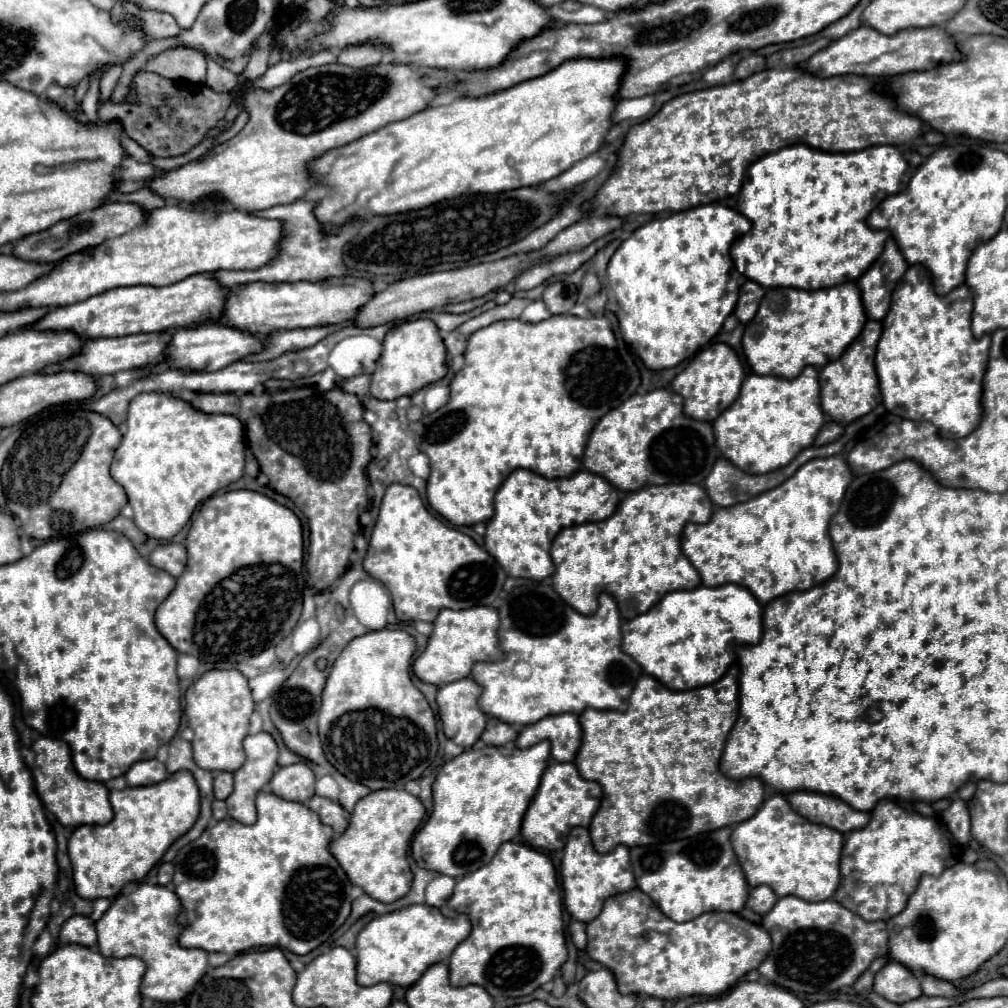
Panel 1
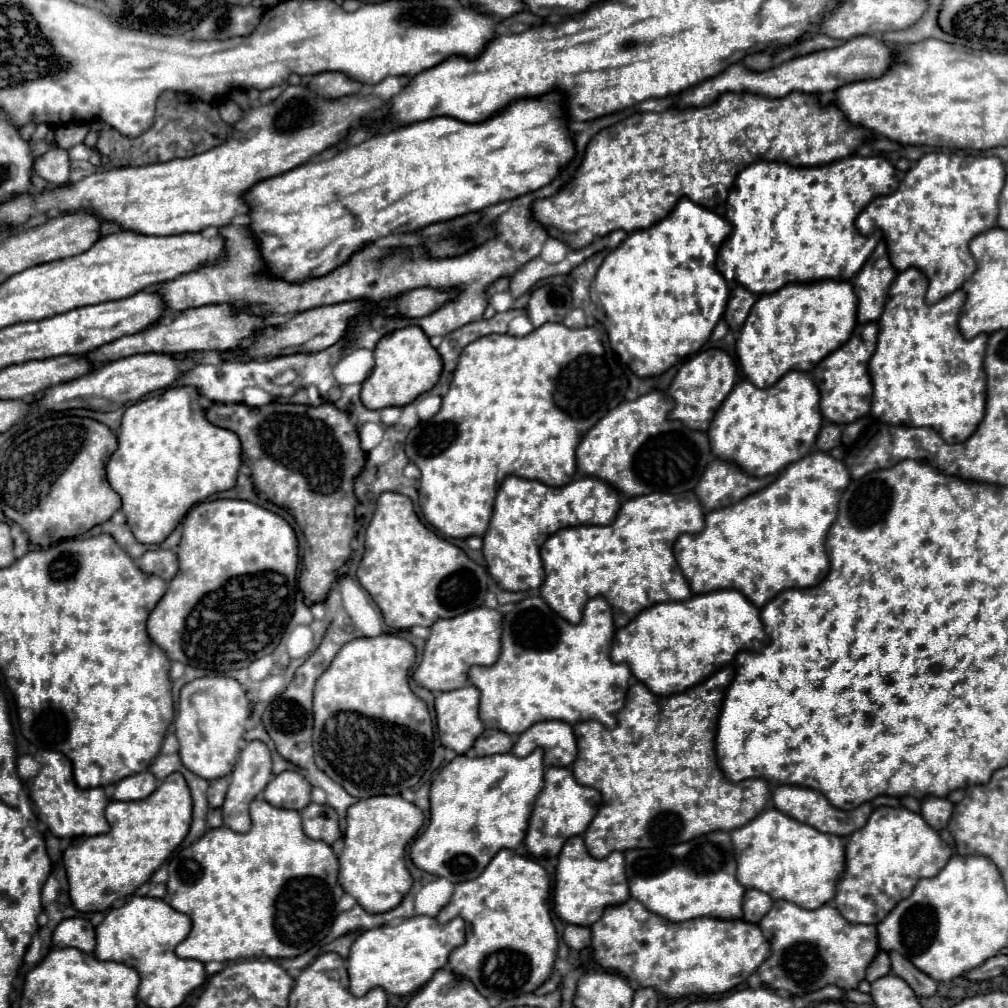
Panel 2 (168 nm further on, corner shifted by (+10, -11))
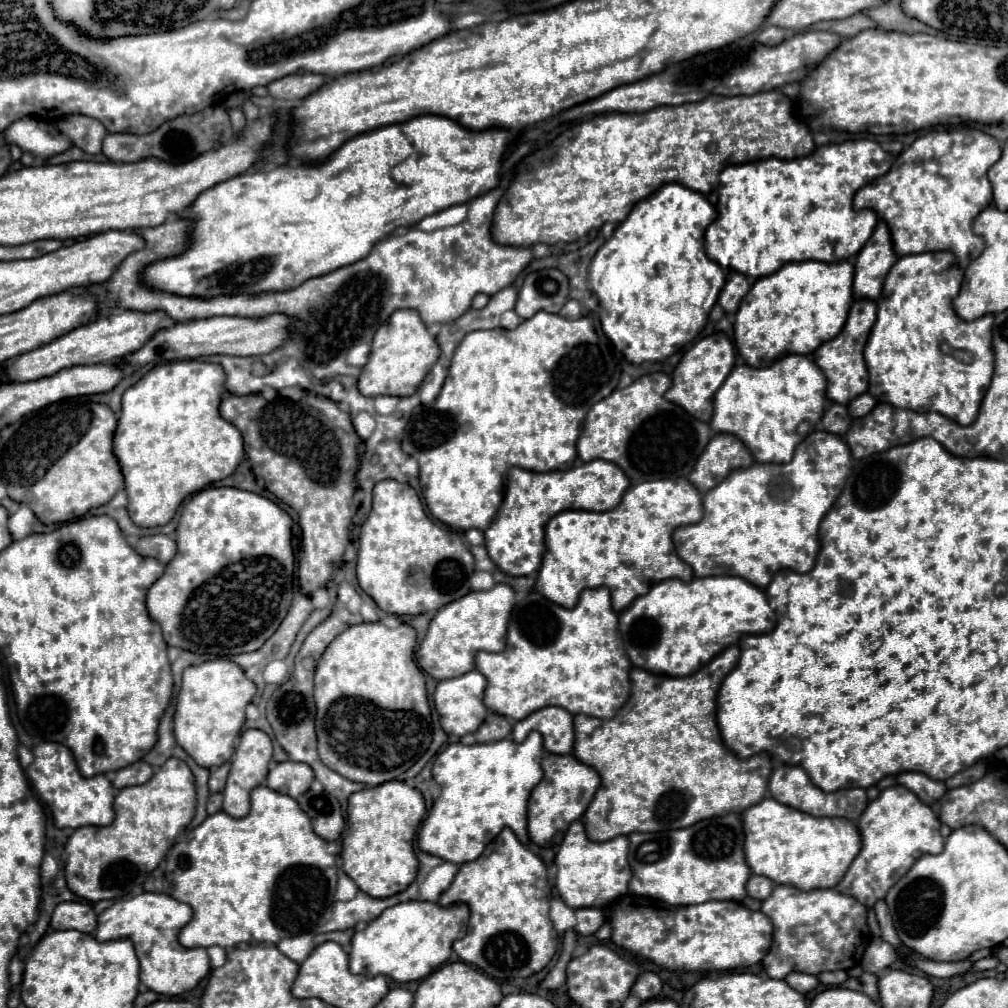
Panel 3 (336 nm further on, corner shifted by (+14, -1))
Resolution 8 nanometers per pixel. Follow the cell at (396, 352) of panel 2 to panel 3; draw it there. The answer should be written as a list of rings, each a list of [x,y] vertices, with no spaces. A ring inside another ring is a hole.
[[[396,310],[390,320],[380,326],[374,334],[372,352],[368,364],[362,368],[358,378],[358,390],[364,396],[412,396],[428,370],[440,356],[440,348],[434,336],[428,334],[420,314],[416,310]]]

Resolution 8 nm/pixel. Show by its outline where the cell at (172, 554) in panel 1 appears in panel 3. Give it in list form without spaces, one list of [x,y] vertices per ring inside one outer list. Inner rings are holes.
[[[156,534],[156,536],[144,536],[136,544],[136,552],[148,558],[156,558],[162,564],[168,564],[170,558],[176,554],[176,542],[170,536]]]

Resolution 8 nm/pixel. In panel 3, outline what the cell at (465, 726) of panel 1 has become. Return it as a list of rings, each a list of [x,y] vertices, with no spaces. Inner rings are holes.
[[[472,670],[468,674],[458,676],[458,678],[442,680],[436,686],[434,706],[436,706],[436,712],[440,716],[440,724],[442,724],[446,734],[454,734],[460,738],[464,734],[478,730],[478,726],[484,722],[484,716],[486,716],[486,708],[482,704],[484,688],[486,688],[486,678],[478,670]]]

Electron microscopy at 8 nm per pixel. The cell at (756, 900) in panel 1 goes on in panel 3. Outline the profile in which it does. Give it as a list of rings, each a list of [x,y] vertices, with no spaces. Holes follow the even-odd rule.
[[[752,874],[750,880],[746,882],[746,892],[748,892],[748,896],[750,896],[750,898],[756,898],[756,900],[766,900],[766,898],[770,896],[772,888],[774,888],[774,882],[772,882],[770,878],[766,878],[766,876],[756,876],[756,874]]]

